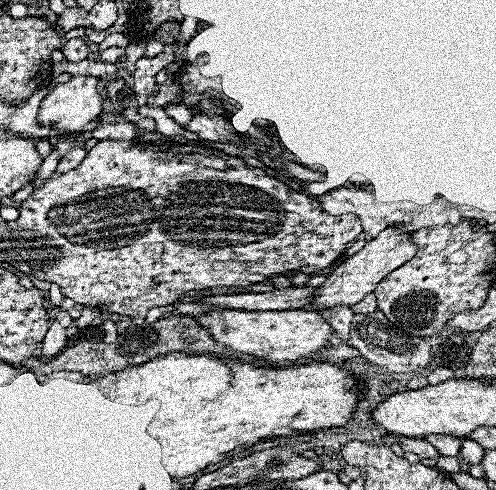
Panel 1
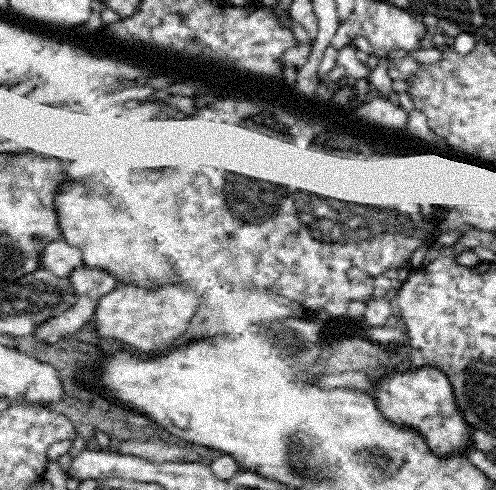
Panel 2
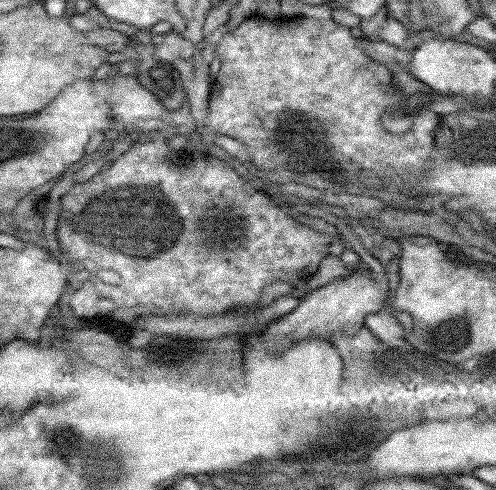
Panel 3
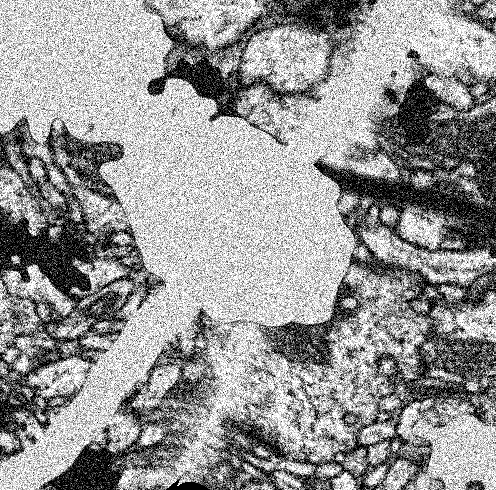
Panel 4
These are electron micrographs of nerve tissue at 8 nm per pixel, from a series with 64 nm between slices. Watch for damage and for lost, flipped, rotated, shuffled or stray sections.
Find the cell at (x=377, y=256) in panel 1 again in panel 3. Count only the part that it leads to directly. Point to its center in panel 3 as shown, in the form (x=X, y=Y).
(x=343, y=307)

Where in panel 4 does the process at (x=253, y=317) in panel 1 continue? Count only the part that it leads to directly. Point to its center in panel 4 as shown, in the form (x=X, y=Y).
(x=295, y=57)

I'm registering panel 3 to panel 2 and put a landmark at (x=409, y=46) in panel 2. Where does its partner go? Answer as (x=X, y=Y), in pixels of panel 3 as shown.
(x=111, y=17)

